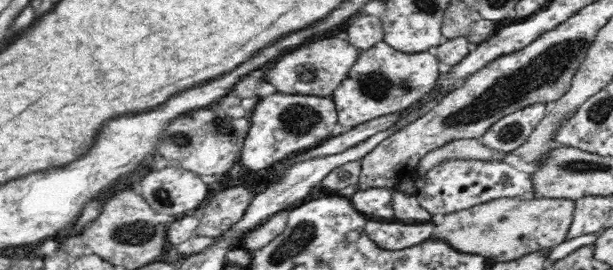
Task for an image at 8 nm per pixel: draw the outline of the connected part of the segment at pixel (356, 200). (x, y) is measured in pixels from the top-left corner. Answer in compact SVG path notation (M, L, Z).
M371 188L353 194L353 207L369 219L394 220L393 189Z

